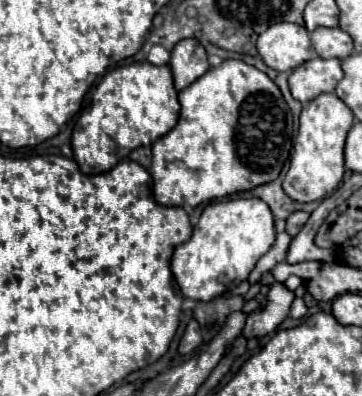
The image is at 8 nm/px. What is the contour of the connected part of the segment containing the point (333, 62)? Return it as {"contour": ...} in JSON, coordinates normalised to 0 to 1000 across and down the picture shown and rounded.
{"contour":[[[865,146],[820,167],[798,192],[798,227],[815,253],[848,263],[892,232],[920,232],[948,197],[942,157],[931,146]]]}

